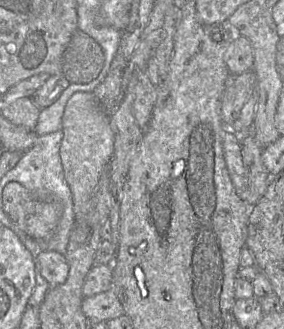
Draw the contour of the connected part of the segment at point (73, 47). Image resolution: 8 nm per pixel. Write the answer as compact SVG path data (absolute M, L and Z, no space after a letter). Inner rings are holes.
M77 29L63 53L62 74L70 83L93 81L104 66L101 47L84 31Z

